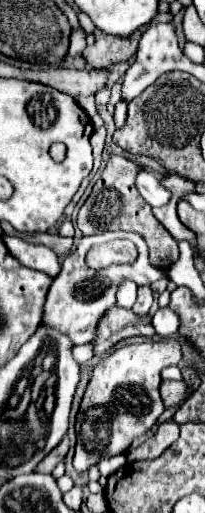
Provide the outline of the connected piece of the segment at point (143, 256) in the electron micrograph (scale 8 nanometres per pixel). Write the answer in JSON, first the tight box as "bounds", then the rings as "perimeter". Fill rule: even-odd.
{"bounds":[43,232,163,344],"perimeter":[[[105,232],[105,234],[99,234],[99,236],[83,236],[79,246],[75,248],[75,252],[65,256],[65,260],[61,264],[61,272],[49,288],[47,302],[45,302],[45,314],[43,314],[43,324],[55,326],[63,334],[67,334],[75,344],[89,344],[89,342],[95,340],[99,318],[103,318],[103,314],[111,306],[117,304],[115,294],[117,294],[117,288],[123,280],[133,280],[139,286],[151,286],[159,278],[163,278],[163,272],[159,272],[159,268],[151,266],[147,244],[139,234],[135,234],[135,232]],[[115,238],[127,238],[137,246],[137,250],[139,250],[137,262],[131,264],[131,266],[129,264],[109,266],[109,268],[103,268],[103,270],[89,268],[85,264],[85,254],[89,252],[89,248],[97,242],[109,242],[109,240],[115,240]]]}

